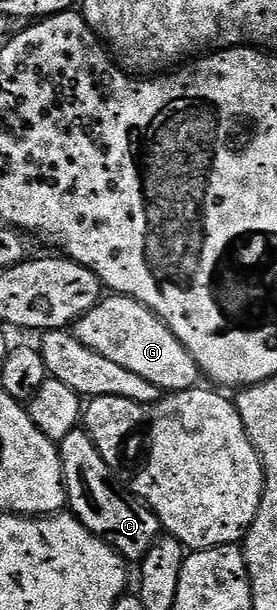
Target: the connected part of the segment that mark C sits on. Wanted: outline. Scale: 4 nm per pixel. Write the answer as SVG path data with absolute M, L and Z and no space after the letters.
M80 428L69 432L63 442L58 443L59 455L63 461L63 483L67 486L67 505L70 513L103 539L125 560L141 560L161 537L159 517L130 489L119 483L120 475L101 460L101 452Z

